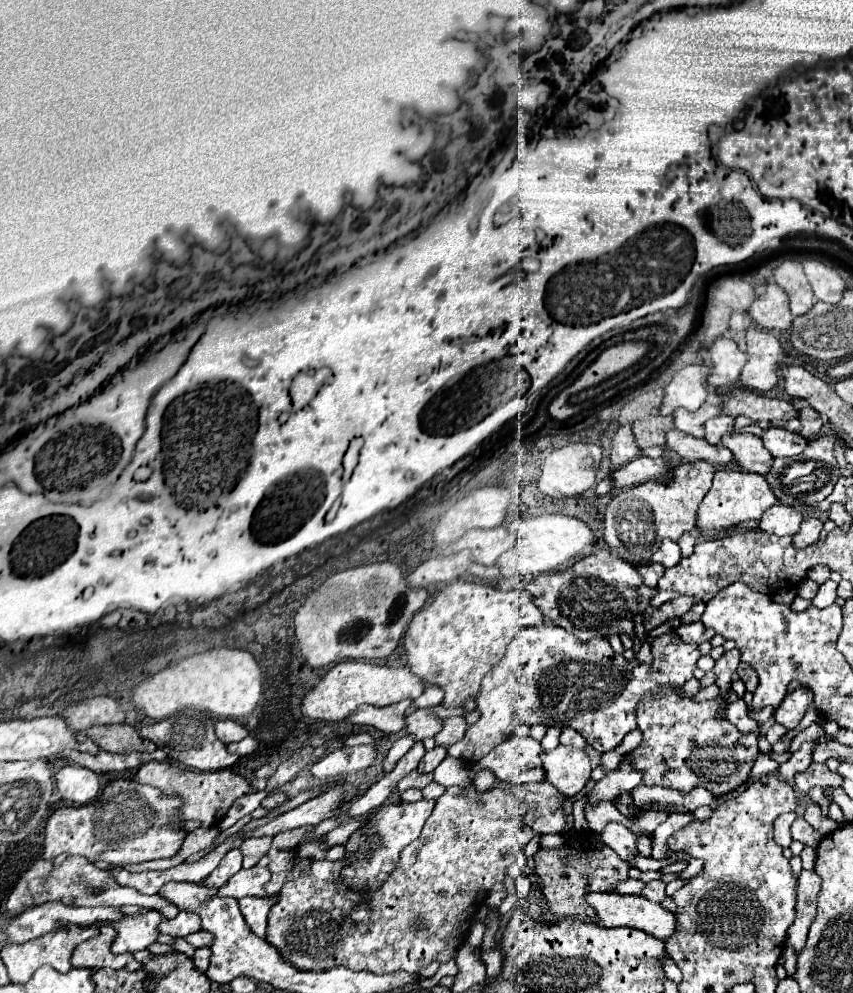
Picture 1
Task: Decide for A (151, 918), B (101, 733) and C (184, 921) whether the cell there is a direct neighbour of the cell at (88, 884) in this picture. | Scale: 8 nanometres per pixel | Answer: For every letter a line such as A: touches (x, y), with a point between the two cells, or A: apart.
A: touches (145, 907)
B: apart
C: touches (173, 917)

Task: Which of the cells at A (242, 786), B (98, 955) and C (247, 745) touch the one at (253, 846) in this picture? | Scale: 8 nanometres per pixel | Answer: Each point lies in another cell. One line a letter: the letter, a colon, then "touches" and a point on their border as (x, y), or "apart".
A: apart
B: apart
C: apart

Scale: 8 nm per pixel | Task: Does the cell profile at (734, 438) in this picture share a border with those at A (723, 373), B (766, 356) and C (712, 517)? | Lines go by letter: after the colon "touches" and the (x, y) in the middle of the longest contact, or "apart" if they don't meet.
A: apart
B: apart
C: touches (749, 471)

